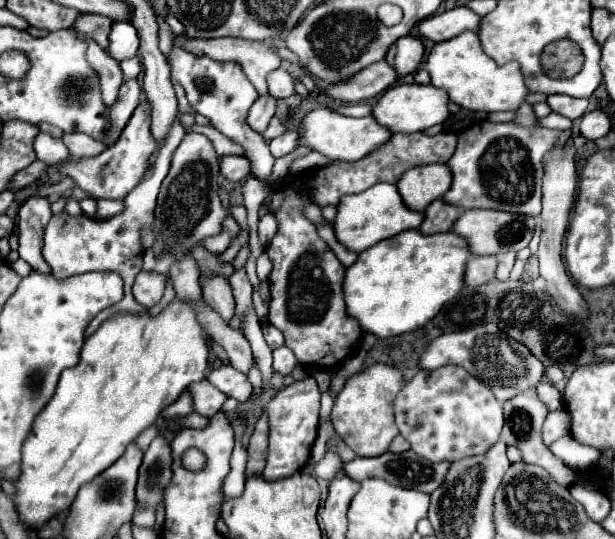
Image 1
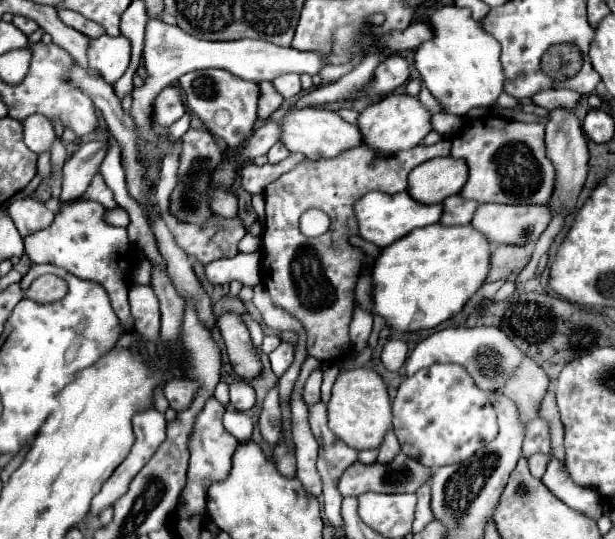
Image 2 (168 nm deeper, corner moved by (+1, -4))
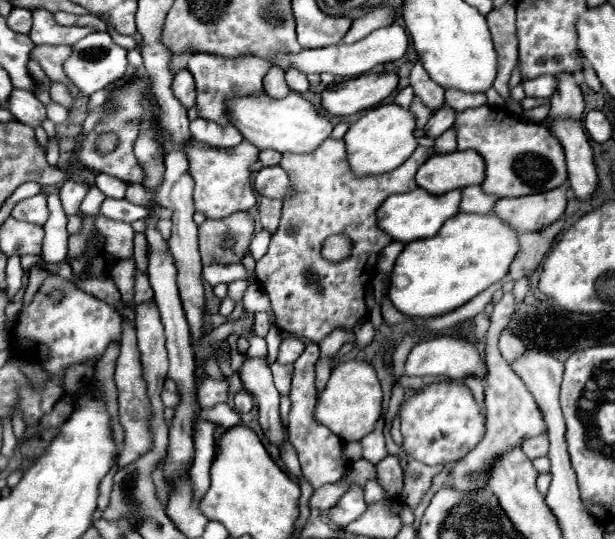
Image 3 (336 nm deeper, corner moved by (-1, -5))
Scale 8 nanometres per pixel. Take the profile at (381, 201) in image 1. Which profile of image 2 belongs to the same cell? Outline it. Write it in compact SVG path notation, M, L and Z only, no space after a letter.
M368 192L354 204L356 220L358 220L358 234L362 240L376 244L378 248L390 246L398 238L406 236L414 228L424 228L430 224L436 224L442 214L442 204L420 204L412 200L406 192L400 194L384 194L384 192Z

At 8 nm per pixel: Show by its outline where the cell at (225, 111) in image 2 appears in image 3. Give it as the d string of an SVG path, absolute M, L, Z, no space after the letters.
M194 53L188 61L188 69L192 71L192 75L196 79L196 91L198 91L196 105L200 107L200 117L216 121L218 125L228 125L224 101L234 95L258 93L262 89L264 75L270 69L270 61L252 57L252 55L228 59L228 57L220 57L220 55L212 55L212 53Z

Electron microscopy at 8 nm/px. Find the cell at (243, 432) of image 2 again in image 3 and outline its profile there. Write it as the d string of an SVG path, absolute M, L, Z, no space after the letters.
M218 403L218 407L214 407L214 409L200 409L200 419L220 423L224 429L240 423L240 415L228 403Z

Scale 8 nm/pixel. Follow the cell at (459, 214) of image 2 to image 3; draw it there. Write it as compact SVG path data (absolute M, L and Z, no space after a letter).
M472 185L472 187L464 189L460 211L464 211L464 213L488 213L496 201L498 201L496 195L486 195L484 191L480 191L480 185Z

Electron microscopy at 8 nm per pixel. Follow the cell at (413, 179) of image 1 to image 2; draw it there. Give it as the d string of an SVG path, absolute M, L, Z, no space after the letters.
M434 158L416 166L408 176L408 194L420 204L440 204L466 184L466 164L454 158Z

